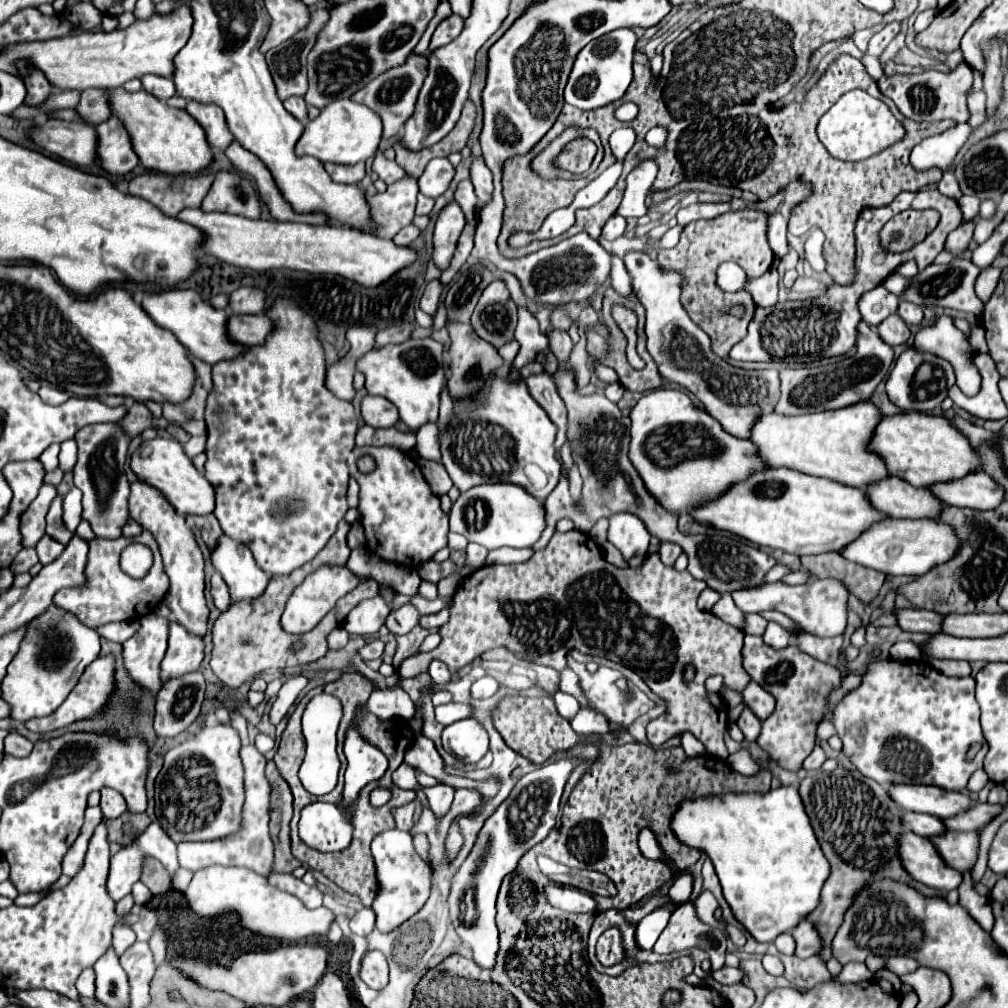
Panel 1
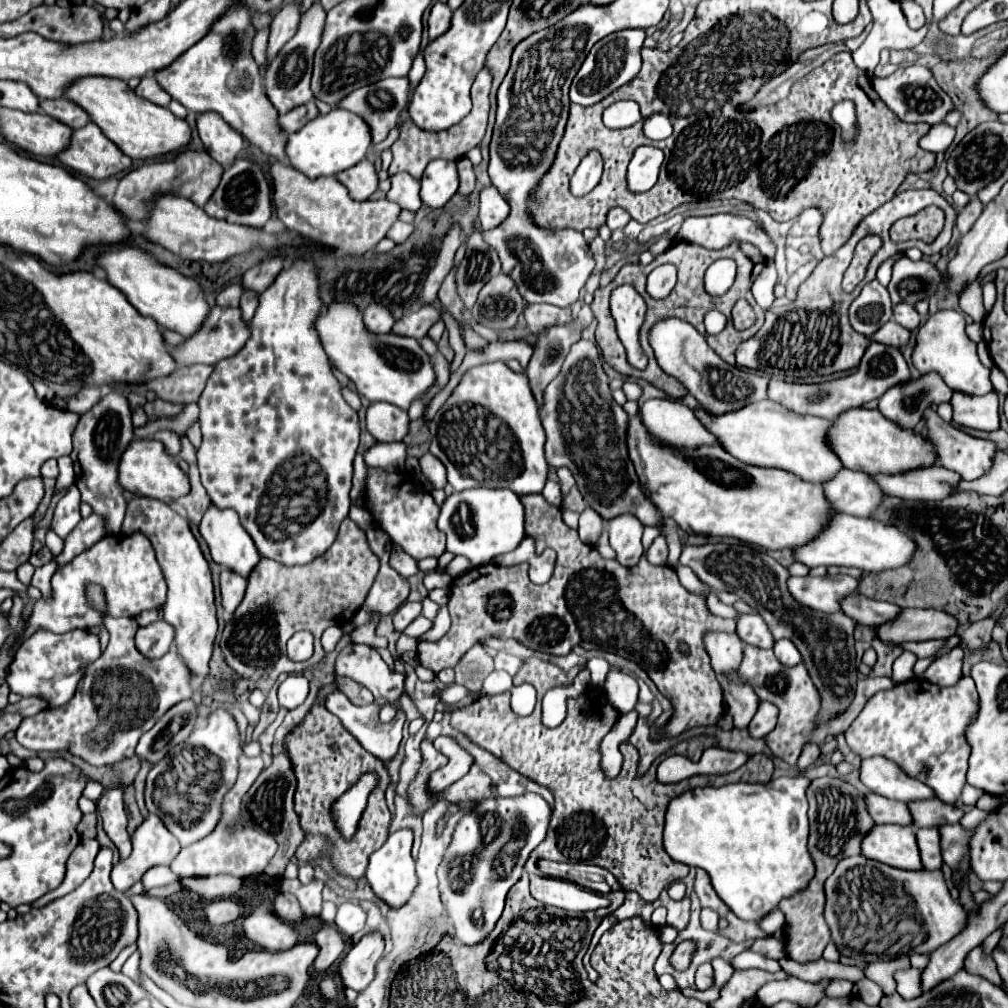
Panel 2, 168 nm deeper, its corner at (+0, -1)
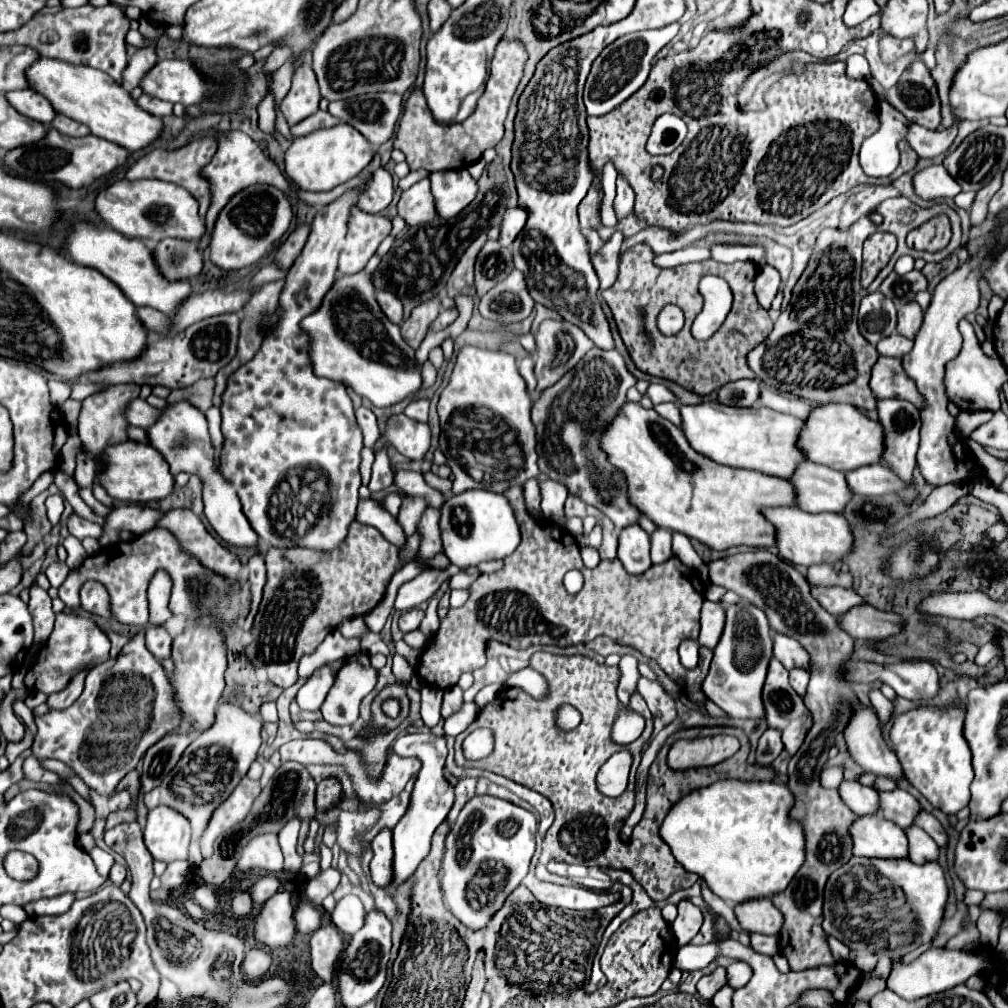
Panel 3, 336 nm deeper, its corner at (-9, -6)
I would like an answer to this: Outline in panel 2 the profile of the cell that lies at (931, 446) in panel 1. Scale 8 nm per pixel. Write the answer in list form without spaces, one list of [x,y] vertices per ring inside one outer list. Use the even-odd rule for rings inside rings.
[[[859,407],[845,411],[831,429],[829,443],[847,469],[863,471],[867,475],[879,475],[879,473],[897,475],[901,471],[931,467],[939,461],[931,439],[923,437],[913,429],[899,427],[899,423],[891,423],[887,417],[881,415],[879,409],[869,411]]]

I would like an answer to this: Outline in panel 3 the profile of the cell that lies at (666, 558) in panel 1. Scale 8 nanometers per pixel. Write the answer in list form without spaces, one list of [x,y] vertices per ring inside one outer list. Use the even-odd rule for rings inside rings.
[[[656,528],[650,534],[650,542],[652,542],[652,564],[662,564],[664,560],[668,560],[668,556],[672,556],[672,532],[670,530]]]

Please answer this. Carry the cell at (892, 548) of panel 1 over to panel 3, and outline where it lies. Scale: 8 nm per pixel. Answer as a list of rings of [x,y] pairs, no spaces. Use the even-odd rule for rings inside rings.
[[[798,506],[762,508],[760,512],[776,528],[776,546],[780,556],[792,564],[800,564],[800,566],[810,566],[816,562],[836,564],[852,548],[850,526],[844,516],[838,516],[834,512],[812,514],[812,512],[800,510]]]

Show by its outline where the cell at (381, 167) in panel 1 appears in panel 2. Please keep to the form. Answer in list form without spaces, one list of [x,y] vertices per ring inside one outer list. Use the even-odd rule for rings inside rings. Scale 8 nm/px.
[[[395,173],[395,175],[389,175],[389,181],[391,181],[391,189],[387,193],[389,201],[395,201],[409,211],[417,211],[421,207],[421,199],[419,199],[421,185],[417,179],[413,179],[407,173]]]

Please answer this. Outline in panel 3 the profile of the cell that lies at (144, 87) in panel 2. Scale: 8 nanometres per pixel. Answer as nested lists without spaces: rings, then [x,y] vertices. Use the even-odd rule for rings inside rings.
[[[142,94],[142,96],[136,100],[136,104],[138,104],[142,110],[146,110],[146,112],[150,112],[150,114],[154,114],[154,116],[168,116],[168,114],[172,114],[172,104],[170,104],[170,102],[164,102],[164,100],[146,96],[146,94]]]

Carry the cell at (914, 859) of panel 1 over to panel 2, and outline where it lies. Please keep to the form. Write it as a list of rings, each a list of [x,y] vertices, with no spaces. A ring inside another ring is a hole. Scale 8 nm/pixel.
[[[875,825],[863,839],[863,855],[867,859],[887,863],[889,867],[901,867],[907,871],[923,869],[911,827]]]

